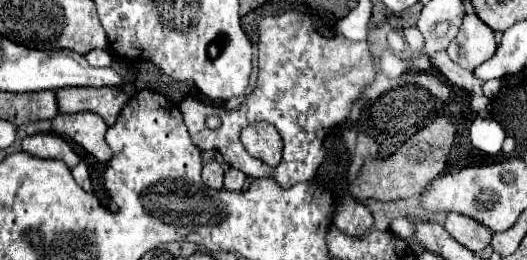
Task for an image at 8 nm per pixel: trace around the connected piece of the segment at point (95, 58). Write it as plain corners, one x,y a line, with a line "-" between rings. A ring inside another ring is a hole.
92,50
86,54
86,60
92,66
112,66
112,58
106,50

